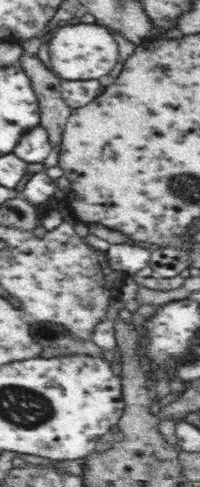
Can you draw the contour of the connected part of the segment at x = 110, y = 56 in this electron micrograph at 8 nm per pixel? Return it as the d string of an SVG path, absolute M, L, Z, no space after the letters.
M68 24L56 26L54 37L49 40L50 63L54 73L67 82L100 80L118 63L118 42L108 28L98 24Z

